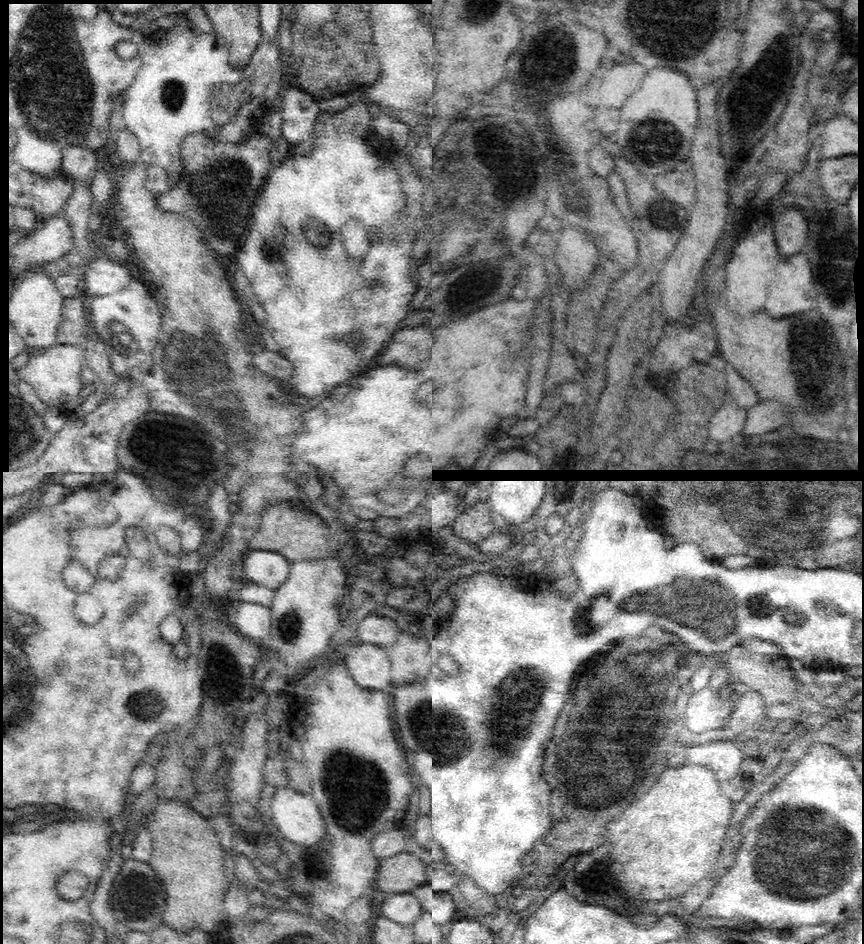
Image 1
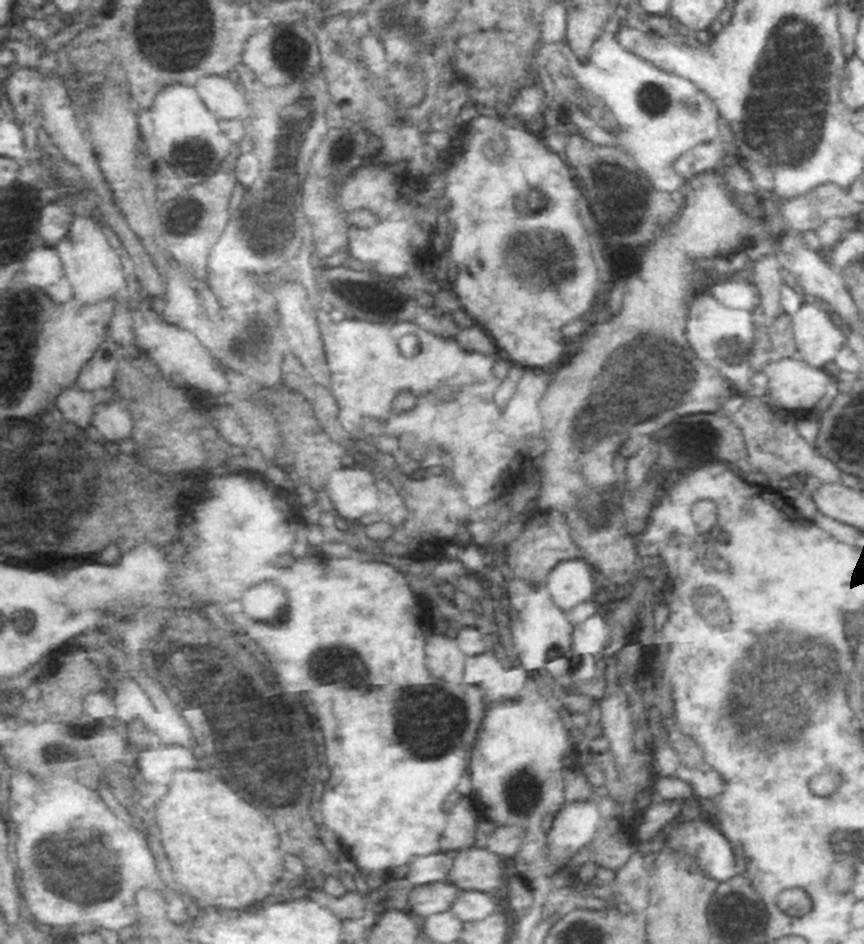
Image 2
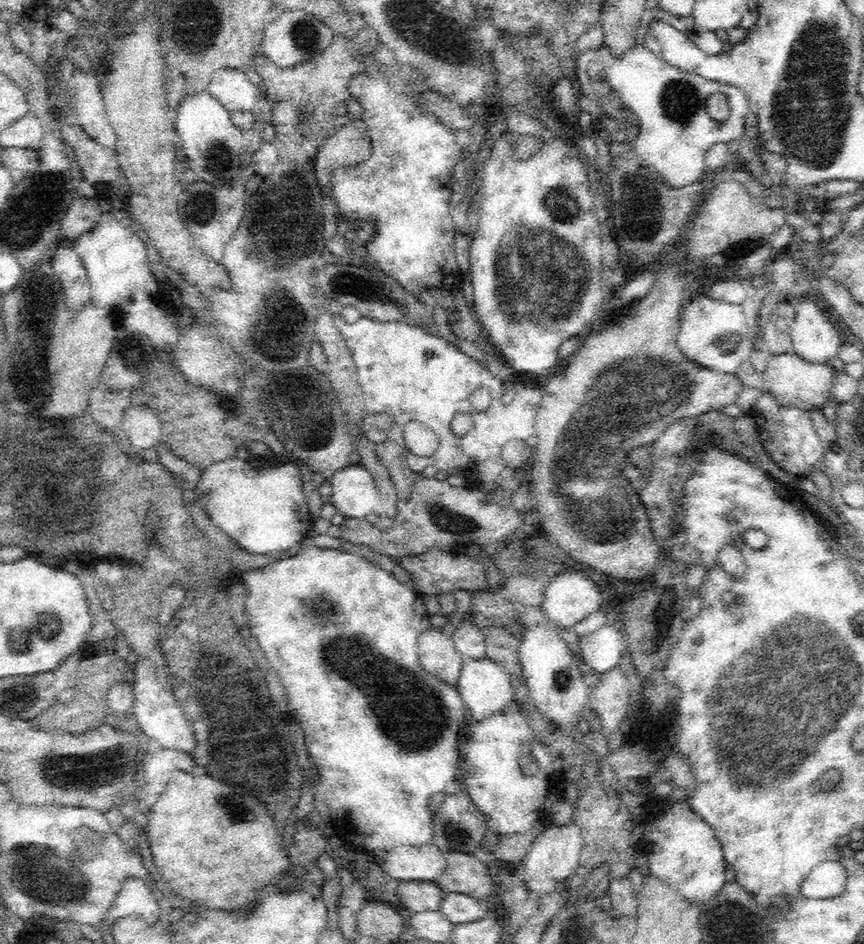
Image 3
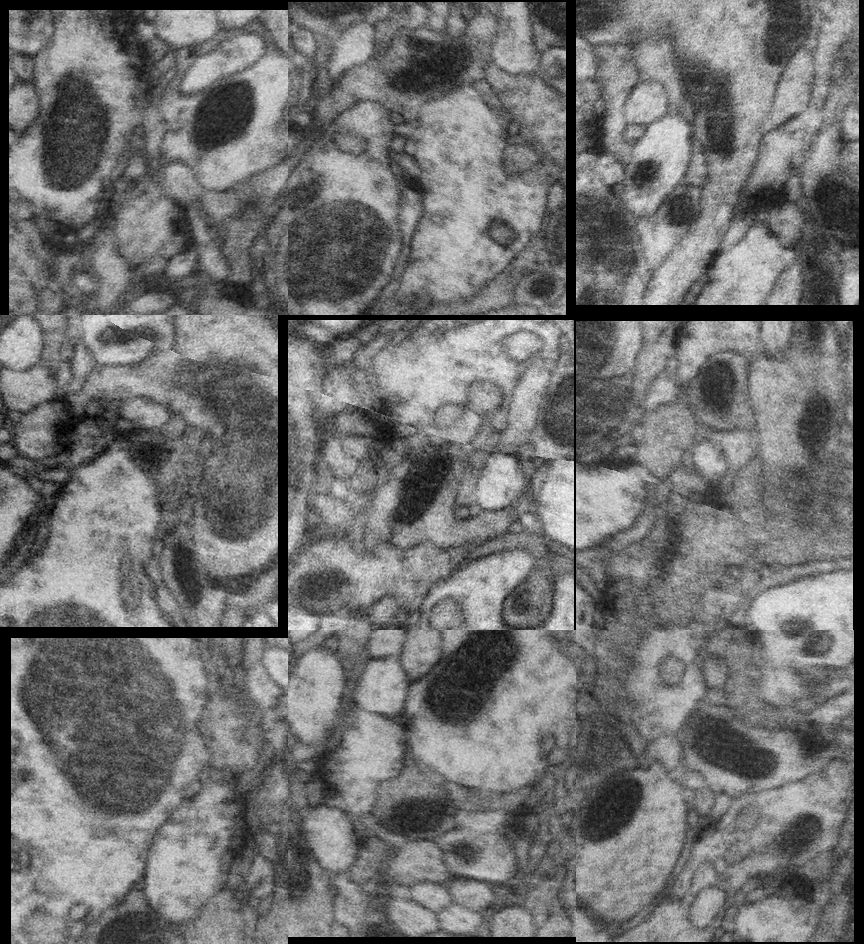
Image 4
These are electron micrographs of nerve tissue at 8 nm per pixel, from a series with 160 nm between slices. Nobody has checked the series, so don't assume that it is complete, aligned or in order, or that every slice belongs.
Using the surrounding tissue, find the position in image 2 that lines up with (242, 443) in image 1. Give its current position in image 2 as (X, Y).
(610, 429)

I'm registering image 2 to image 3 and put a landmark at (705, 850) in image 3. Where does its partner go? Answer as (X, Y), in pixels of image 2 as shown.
(715, 844)

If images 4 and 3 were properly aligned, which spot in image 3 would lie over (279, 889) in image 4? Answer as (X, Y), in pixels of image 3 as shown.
(600, 903)

